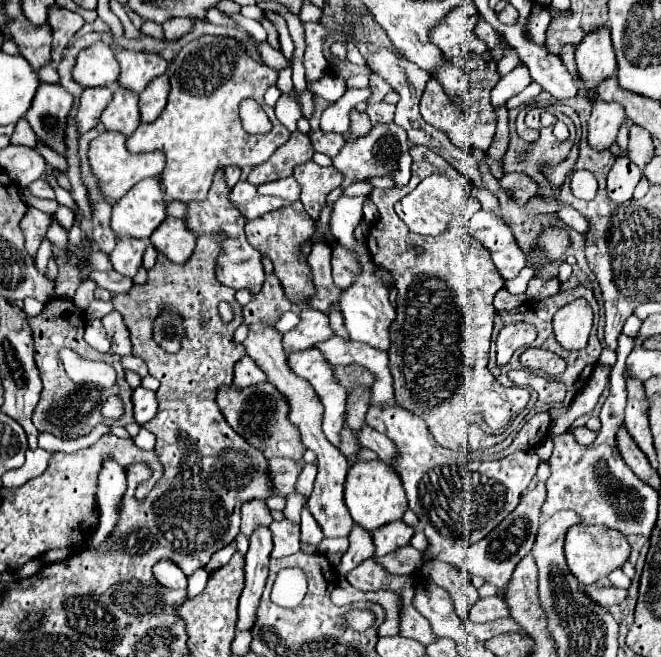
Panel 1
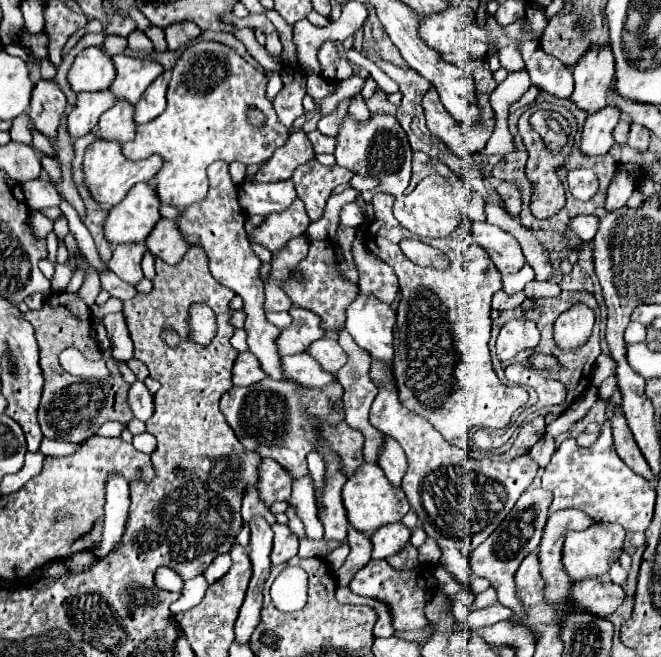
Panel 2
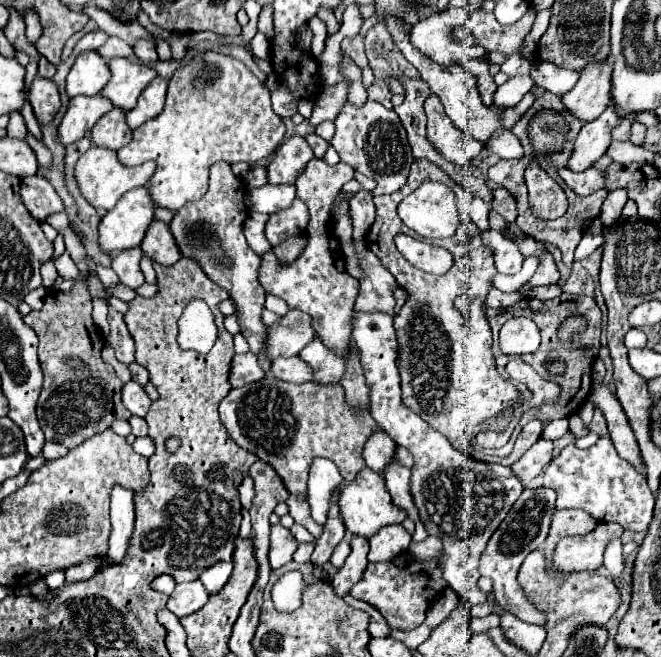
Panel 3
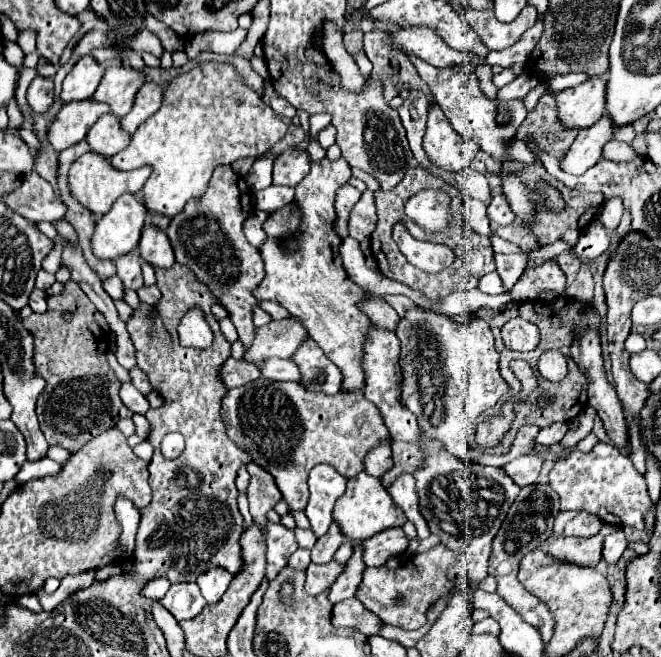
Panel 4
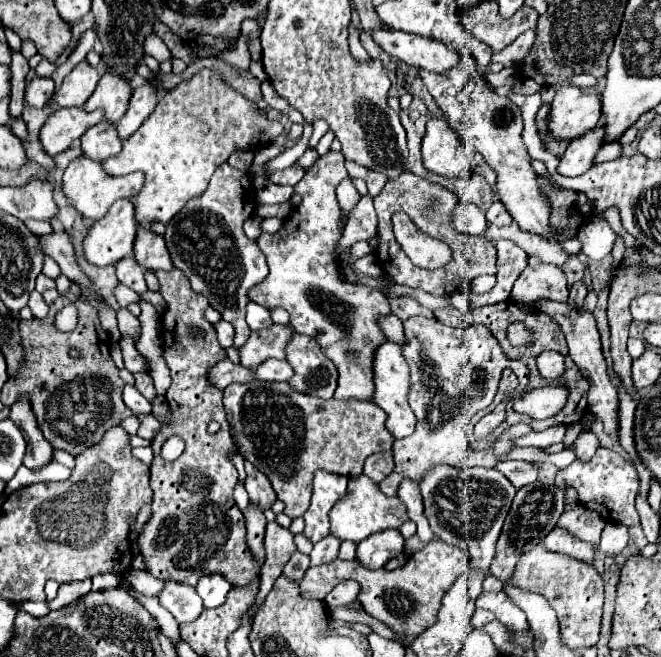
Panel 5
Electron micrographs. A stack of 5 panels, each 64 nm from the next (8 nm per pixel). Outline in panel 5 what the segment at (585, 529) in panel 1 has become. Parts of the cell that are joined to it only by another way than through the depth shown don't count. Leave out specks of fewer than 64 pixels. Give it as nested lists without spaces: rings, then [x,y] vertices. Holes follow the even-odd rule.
[[[554,528],[542,542],[550,552],[558,552],[558,554],[566,554],[572,558],[578,558],[582,562],[592,564],[594,554],[596,554],[596,546],[586,544],[582,540],[578,540],[576,536],[572,536],[570,532],[564,532],[562,528]]]

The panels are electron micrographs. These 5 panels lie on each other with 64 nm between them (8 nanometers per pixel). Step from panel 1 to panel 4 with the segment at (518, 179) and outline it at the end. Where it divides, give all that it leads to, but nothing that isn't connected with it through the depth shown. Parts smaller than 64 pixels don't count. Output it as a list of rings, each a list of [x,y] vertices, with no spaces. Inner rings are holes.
[[[496,194],[488,206],[488,218],[500,226],[506,226],[506,224],[512,224],[514,222],[514,214],[504,198],[504,194]]]

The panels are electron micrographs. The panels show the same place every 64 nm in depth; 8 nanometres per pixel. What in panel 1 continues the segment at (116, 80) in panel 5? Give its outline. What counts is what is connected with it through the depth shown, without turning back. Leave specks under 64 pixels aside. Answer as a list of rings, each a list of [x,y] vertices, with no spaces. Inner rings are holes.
[[[116,50],[116,60],[120,64],[120,78],[118,86],[140,94],[150,80],[162,76],[166,72],[166,62],[156,54],[146,52],[132,52],[132,50]]]

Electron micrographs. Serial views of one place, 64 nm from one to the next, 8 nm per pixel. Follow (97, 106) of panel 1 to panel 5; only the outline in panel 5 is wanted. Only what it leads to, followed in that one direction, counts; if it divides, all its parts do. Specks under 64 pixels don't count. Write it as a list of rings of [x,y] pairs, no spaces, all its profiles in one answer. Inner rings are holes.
[[[58,108],[40,128],[40,144],[48,156],[56,156],[80,140],[80,136],[102,120],[102,112],[84,112],[84,108]]]

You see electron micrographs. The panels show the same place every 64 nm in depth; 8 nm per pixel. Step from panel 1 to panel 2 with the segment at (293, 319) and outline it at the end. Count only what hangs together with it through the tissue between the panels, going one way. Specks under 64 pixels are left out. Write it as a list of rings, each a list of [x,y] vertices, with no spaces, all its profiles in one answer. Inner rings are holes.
[[[268,312],[266,318],[268,318],[270,324],[274,324],[278,328],[288,328],[290,322],[292,322],[292,318],[290,318],[288,312]]]

